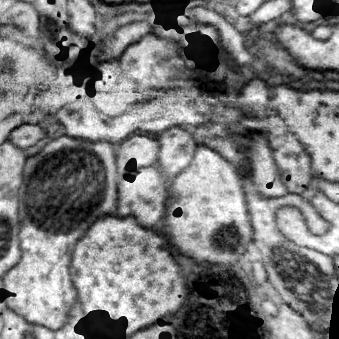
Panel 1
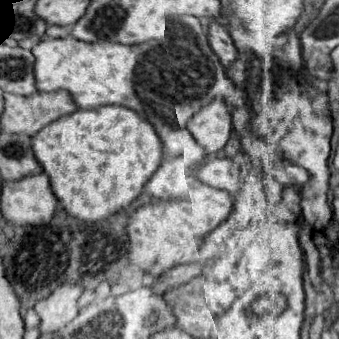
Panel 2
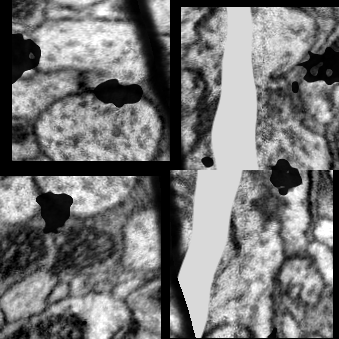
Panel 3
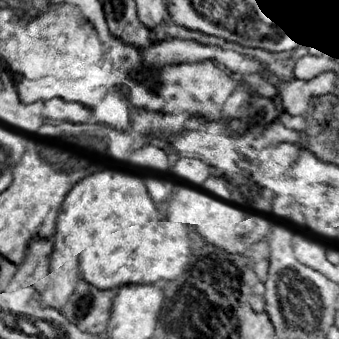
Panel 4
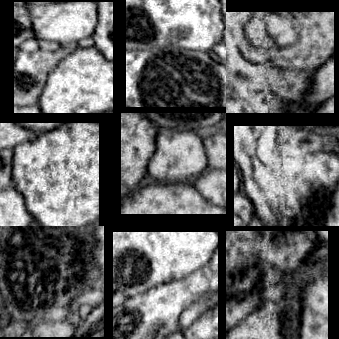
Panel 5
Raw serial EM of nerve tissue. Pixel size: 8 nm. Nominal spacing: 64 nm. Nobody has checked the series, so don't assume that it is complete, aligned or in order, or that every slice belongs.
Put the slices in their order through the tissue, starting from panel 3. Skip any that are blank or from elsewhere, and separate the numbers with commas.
3, 2, 4, 1, 5

